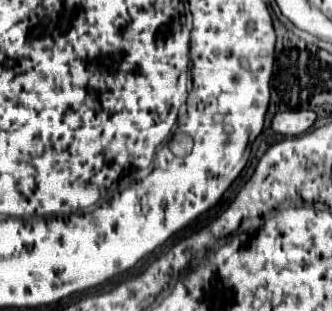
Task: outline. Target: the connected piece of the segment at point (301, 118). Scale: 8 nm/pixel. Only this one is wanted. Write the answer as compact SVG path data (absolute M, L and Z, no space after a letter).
M295 110L295 112L277 112L271 120L271 130L283 136L297 136L305 132L315 122L315 112Z

